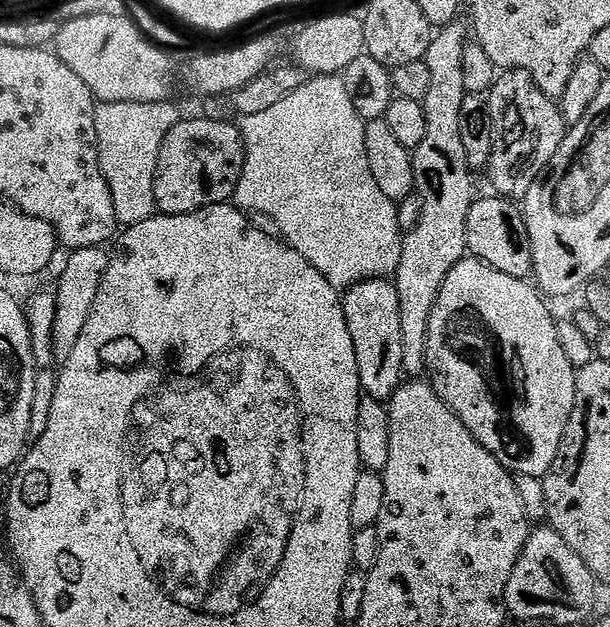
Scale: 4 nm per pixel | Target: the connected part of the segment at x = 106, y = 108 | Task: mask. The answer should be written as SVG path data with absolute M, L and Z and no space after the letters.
M174 101L161 103L98 103L94 112L99 165L113 196L116 221L124 227L156 215L155 178L161 146L173 126L182 120Z

